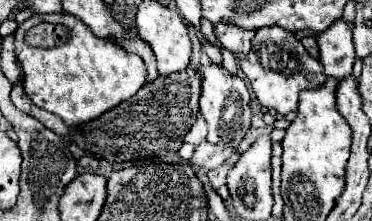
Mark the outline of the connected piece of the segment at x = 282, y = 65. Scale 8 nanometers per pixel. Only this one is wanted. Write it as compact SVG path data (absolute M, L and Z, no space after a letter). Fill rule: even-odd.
M277 25L261 27L255 33L251 41L251 51L247 55L239 55L239 67L249 79L259 103L277 115L297 111L299 93L305 89L315 89L327 79L323 73L323 65L307 53L301 41L291 31L285 31Z

